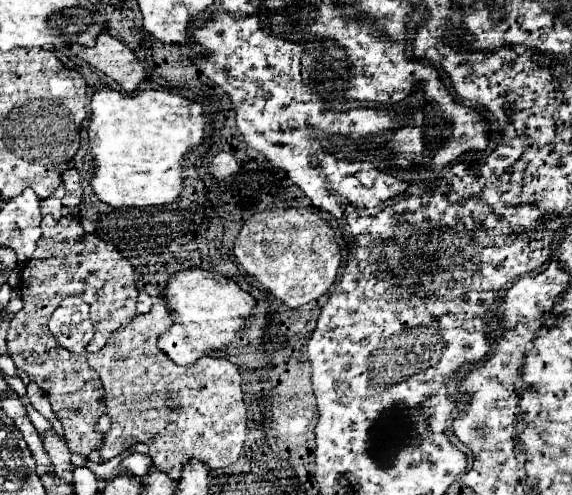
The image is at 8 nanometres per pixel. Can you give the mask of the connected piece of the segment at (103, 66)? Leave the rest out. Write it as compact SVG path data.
M100 34L96 38L94 48L74 44L72 52L74 56L82 58L114 82L118 82L130 94L136 92L140 84L146 80L146 70L142 62L136 58L136 54L110 34Z

